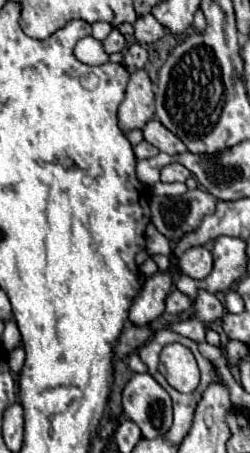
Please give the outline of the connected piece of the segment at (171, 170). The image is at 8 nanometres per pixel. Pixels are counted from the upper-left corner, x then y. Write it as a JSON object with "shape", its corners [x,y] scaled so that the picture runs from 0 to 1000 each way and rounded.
{"shape":[[[684,358],[644,375],[644,402],[740,402],[756,389],[764,380],[716,358]]]}

